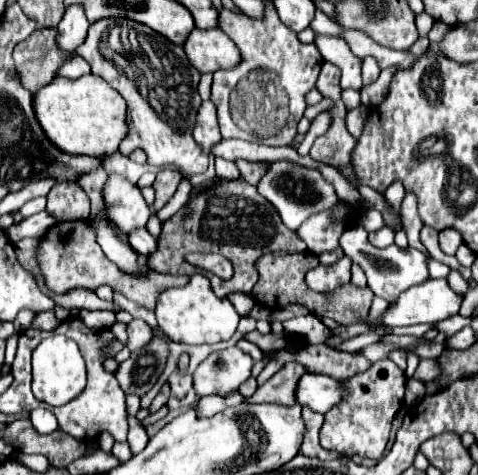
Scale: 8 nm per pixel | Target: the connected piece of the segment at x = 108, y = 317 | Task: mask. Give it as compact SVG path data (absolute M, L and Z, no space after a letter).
M81 310L79 312L79 318L93 330L107 330L113 322L115 322L115 312L109 312L109 310Z

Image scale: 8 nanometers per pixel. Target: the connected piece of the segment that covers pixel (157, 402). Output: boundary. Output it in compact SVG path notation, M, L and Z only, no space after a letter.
M166 382L157 396L154 398L150 408L150 414L157 412L163 405L165 405L170 396L170 388L168 383Z

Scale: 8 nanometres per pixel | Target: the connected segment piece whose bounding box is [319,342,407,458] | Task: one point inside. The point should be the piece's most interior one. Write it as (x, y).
(360, 425)

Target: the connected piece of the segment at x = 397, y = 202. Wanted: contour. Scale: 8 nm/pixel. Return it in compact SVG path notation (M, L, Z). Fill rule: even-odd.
M395 180L393 184L389 184L389 188L385 190L385 198L391 202L391 206L399 212L399 206L401 206L401 200L405 196L405 188L401 186L401 180Z

